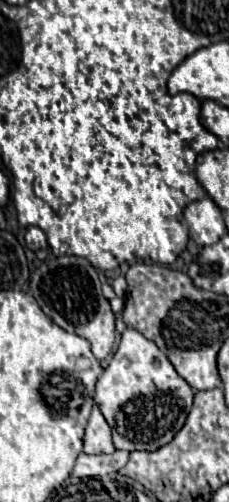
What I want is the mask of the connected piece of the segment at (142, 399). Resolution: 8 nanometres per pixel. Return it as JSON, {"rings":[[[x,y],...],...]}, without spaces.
{"rings":[[[127,328],[121,334],[119,348],[111,364],[97,380],[95,404],[105,414],[113,430],[113,444],[117,450],[159,450],[169,444],[183,428],[191,408],[195,390],[177,374],[165,352],[153,340],[147,340],[139,330]]]}

